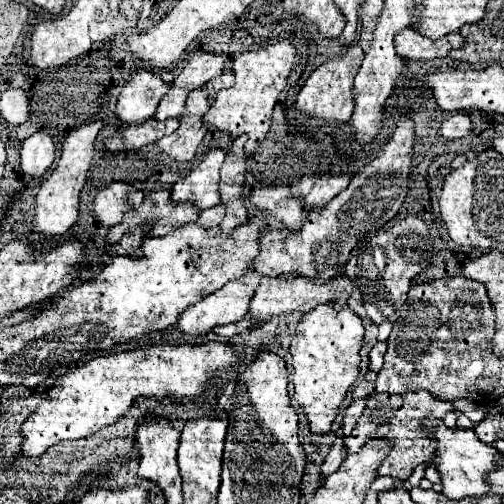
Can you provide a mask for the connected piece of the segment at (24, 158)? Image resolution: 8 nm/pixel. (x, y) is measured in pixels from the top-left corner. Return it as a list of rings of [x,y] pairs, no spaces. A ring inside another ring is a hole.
[[[37,132],[23,140],[21,146],[21,168],[29,176],[43,176],[55,158],[55,144],[49,134]]]

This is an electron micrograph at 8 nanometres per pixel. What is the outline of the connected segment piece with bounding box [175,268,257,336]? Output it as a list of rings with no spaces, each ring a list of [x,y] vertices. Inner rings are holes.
[[[251,268],[245,276],[227,282],[223,288],[203,298],[195,306],[189,306],[183,314],[179,314],[175,328],[183,334],[203,336],[217,326],[225,326],[241,320],[247,314],[247,302],[255,292],[255,282],[251,282]]]

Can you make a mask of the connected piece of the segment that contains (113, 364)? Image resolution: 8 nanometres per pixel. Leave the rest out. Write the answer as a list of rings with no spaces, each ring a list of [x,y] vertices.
[[[221,342],[197,346],[149,345],[143,350],[99,356],[59,376],[49,388],[43,404],[23,424],[23,454],[39,456],[49,446],[61,440],[87,438],[97,430],[115,424],[137,398],[167,398],[167,396],[199,396],[219,370],[239,366],[239,354]]]

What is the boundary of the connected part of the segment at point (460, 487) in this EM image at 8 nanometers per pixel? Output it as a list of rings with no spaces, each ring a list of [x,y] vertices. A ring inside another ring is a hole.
[[[429,418],[425,420],[425,434],[437,438],[437,454],[439,454],[439,474],[443,480],[443,494],[453,500],[461,500],[467,496],[485,496],[491,490],[491,484],[487,482],[487,474],[497,470],[497,450],[493,446],[483,444],[475,432],[469,430],[451,430],[441,420]]]

